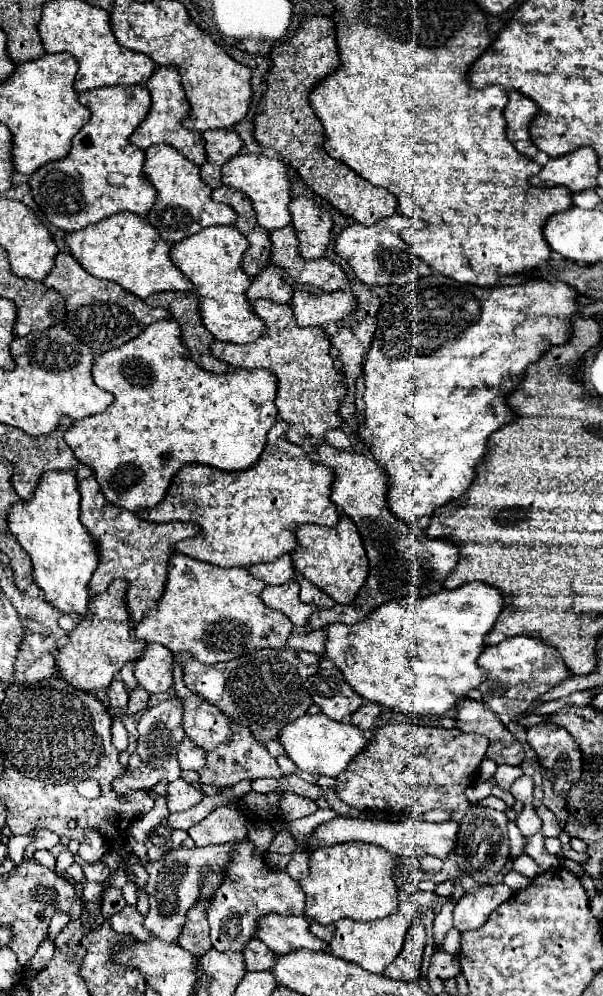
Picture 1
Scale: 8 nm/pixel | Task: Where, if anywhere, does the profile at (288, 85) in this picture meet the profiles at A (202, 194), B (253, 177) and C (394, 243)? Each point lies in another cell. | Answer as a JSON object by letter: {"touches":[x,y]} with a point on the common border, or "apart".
{"A":"apart","B":{"touches":[282,160]},"C":{"touches":[375,223]}}

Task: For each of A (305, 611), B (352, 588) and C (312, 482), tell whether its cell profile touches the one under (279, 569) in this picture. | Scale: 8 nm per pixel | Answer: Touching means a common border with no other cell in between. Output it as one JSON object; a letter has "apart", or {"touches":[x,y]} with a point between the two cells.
{"A":{"touches":[280,584]},"B":{"touches":[294,566]},"C":{"touches":[270,560]}}

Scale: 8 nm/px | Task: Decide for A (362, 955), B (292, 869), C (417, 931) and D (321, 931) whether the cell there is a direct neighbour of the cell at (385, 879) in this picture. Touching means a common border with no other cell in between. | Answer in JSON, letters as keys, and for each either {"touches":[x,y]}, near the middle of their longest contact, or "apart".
{"A":{"touches":[369,920]},"B":{"touches":[307,866]},"C":"apart","D":{"touches":[320,923]}}

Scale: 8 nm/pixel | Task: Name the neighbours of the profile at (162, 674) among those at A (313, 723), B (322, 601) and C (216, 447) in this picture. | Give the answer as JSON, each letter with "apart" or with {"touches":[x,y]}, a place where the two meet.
{"A":"apart","B":"apart","C":"apart"}

